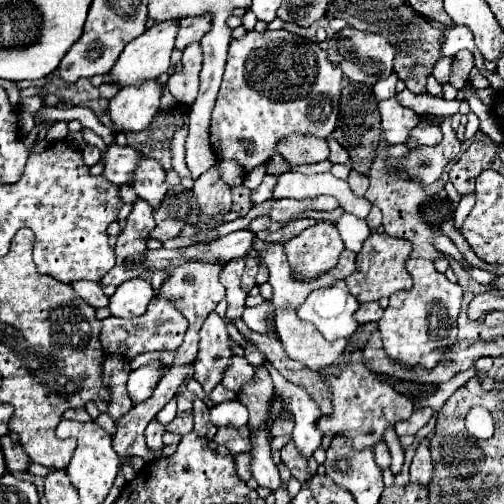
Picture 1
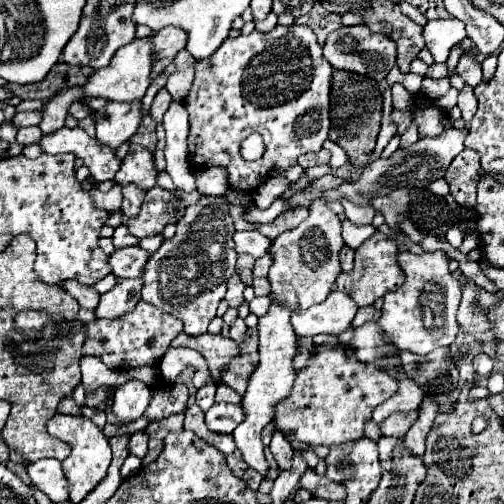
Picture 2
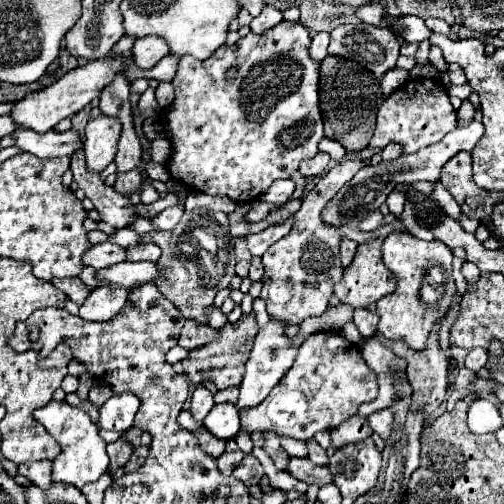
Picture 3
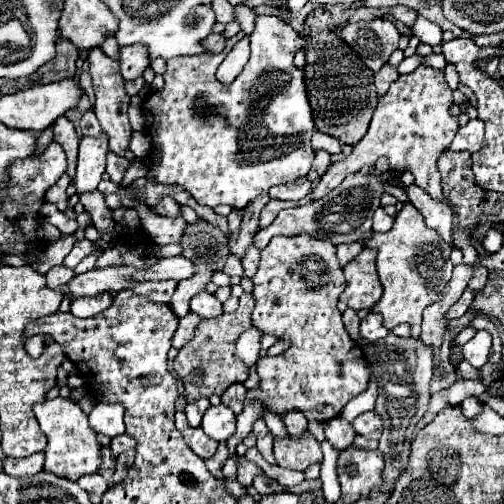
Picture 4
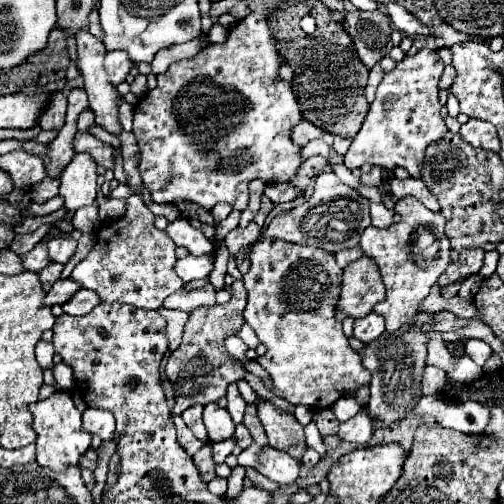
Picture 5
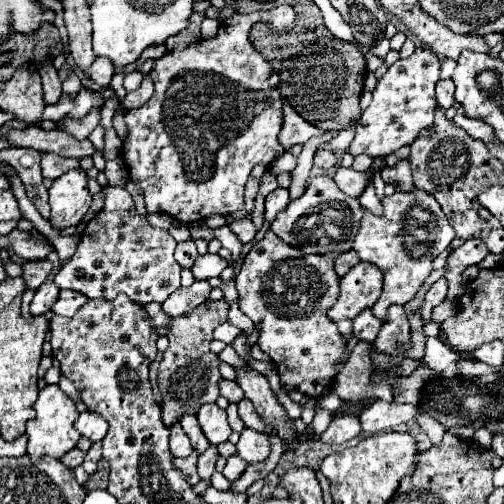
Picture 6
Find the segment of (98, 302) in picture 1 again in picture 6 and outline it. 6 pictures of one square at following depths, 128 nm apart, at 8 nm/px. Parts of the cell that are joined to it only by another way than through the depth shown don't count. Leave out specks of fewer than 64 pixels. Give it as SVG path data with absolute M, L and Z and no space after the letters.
M36 260L36 262L26 262L26 264L22 264L22 268L24 268L24 280L26 280L26 284L32 288L32 290L38 290L44 282L46 282L46 278L48 278L48 274L52 272L52 262L50 260Z

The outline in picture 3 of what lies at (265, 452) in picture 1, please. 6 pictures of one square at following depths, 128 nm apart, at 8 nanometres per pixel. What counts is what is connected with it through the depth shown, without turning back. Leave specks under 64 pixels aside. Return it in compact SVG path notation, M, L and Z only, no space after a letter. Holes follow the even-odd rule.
M270 320L266 326L260 328L254 340L254 348L250 352L250 360L246 364L244 380L240 384L240 400L236 404L238 410L248 410L248 408L258 406L270 394L270 390L286 376L286 372L292 368L294 358L298 354L298 346L286 336L286 326L288 324L282 320ZM240 430L238 434L236 434L236 444L238 444L238 448L244 452L244 454L250 454L252 452L252 448L254 448L254 444L252 444L252 440L250 440L250 434L248 432L244 432L244 430Z

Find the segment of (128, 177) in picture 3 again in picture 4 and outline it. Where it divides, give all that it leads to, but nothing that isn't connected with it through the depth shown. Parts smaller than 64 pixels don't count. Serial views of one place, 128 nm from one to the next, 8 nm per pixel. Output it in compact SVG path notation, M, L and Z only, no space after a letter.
M108 154L108 164L106 164L106 172L108 172L108 176L110 176L110 180L112 182L122 182L122 178L124 178L124 172L128 170L128 166L130 166L130 162L126 160L126 158L120 158L120 156L116 156L116 154Z

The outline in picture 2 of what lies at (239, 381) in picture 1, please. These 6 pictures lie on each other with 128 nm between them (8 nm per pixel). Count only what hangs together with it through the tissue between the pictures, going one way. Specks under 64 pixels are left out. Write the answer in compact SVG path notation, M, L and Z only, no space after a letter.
M180 334L172 344L172 348L184 346L184 348L194 348L198 350L207 361L212 378L217 384L222 382L222 372L230 364L234 356L240 356L240 348L234 340L222 338L220 334L200 334L200 336L184 336Z

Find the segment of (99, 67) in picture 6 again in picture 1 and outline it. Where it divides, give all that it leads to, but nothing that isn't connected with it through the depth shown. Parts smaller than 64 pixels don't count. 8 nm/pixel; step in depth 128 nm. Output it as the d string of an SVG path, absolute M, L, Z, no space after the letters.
M198 16L198 18L182 18L178 36L176 36L176 48L184 50L190 42L198 42L210 28L210 18L208 16Z

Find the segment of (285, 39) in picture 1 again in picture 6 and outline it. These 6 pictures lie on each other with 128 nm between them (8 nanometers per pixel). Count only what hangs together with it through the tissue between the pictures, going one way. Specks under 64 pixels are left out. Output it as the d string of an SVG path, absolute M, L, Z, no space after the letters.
M278 6L274 10L268 10L268 12L252 12L252 14L238 14L234 12L228 22L222 22L220 24L220 30L218 30L218 36L212 38L212 40L198 40L194 44L190 44L188 48L184 50L174 50L174 52L168 52L166 56L158 58L156 60L156 68L150 72L152 80L154 80L154 94L152 98L136 108L136 110L126 110L126 124L128 124L128 140L124 142L124 152L122 152L122 158L128 166L128 172L130 172L130 178L142 186L142 192L144 192L144 198L146 198L146 210L148 214L154 214L154 212L164 212L164 214L170 214L174 220L180 220L184 224L192 224L192 222L202 222L206 220L206 216L210 214L232 214L236 210L242 210L244 208L244 186L246 186L246 180L252 172L252 168L256 164L262 164L266 168L270 168L274 164L276 158L280 158L284 154L284 148L280 146L278 142L278 132L282 128L282 94L278 90L274 90L270 84L268 84L268 78L272 74L272 66L262 66L264 60L260 60L260 54L254 50L248 34L250 34L250 28L260 22L260 18L268 18L268 22L274 26L274 30L288 30L292 24L294 24L294 10L292 6Z

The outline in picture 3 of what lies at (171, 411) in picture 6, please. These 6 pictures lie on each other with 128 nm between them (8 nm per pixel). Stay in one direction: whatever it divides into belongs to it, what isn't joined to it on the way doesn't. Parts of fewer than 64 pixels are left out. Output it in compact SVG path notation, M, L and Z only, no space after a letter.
M254 312L248 314L248 316L242 316L242 320L236 322L236 324L226 324L220 330L220 336L210 346L192 350L190 356L181 361L186 369L184 375L188 377L192 384L200 384L202 380L212 380L218 390L222 388L222 384L238 386L242 376L244 376L244 362L246 362L246 358L252 350L252 336L256 332L258 332L258 324L256 324L256 318L254 318Z

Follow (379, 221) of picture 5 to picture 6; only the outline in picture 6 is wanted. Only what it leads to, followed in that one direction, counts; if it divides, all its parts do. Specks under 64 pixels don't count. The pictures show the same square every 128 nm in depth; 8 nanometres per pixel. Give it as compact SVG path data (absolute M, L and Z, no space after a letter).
M370 182L368 184L368 188L364 190L364 194L358 198L360 200L360 204L362 204L362 208L368 208L370 212L374 212L376 216L382 216L384 214L384 208L382 208L382 202L376 198L376 194L374 194L374 184Z

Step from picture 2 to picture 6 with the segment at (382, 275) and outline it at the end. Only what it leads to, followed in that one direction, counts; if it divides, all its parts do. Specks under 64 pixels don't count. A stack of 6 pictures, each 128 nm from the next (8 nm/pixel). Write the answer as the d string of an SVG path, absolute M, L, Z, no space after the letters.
M358 262L346 276L340 278L340 296L338 296L336 304L332 306L332 310L328 310L328 316L334 322L338 322L342 318L350 318L352 320L362 310L372 308L380 294L382 294L382 272L380 272L380 268L376 268L374 264L368 264L368 262Z

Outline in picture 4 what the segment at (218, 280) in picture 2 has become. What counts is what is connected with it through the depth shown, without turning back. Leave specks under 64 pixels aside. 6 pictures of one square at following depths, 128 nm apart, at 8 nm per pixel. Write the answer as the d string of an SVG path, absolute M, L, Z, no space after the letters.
M200 218L196 224L188 224L186 226L184 238L182 238L180 246L182 246L182 254L180 256L184 256L184 258L188 258L188 260L194 262L194 274L190 278L178 282L178 286L174 290L174 296L170 300L170 308L176 312L176 316L186 316L190 312L190 300L198 292L206 290L206 284L212 280L214 272L224 270L226 258L230 254L230 250L228 250L228 234L222 232L218 226L212 226L212 224L208 224L206 220Z

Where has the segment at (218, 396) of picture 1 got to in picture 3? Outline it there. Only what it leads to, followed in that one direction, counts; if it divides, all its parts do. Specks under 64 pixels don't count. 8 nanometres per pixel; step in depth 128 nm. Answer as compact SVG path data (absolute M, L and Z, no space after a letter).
M224 388L224 390L218 390L214 394L214 402L220 404L220 402L230 402L230 404L236 404L236 396L238 396L238 388Z

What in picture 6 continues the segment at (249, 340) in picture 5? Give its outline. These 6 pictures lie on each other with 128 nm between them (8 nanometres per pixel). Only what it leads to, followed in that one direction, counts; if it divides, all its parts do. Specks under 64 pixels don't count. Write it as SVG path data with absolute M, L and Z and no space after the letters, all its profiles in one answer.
M226 322L226 324L222 324L222 326L218 326L218 328L214 330L214 338L216 338L216 340L222 340L222 342L226 342L226 344L232 344L240 334L242 334L242 330L236 328L236 326L232 326L230 322Z

